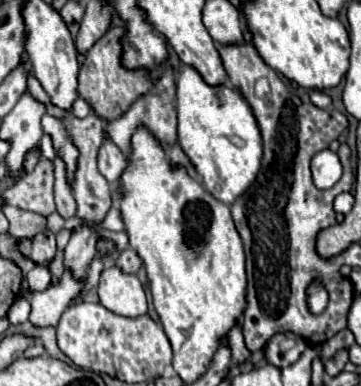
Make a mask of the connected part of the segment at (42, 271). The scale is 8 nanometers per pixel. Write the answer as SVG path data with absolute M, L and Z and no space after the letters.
M36 265L36 267L26 275L26 295L44 291L48 285L50 285L48 265Z

